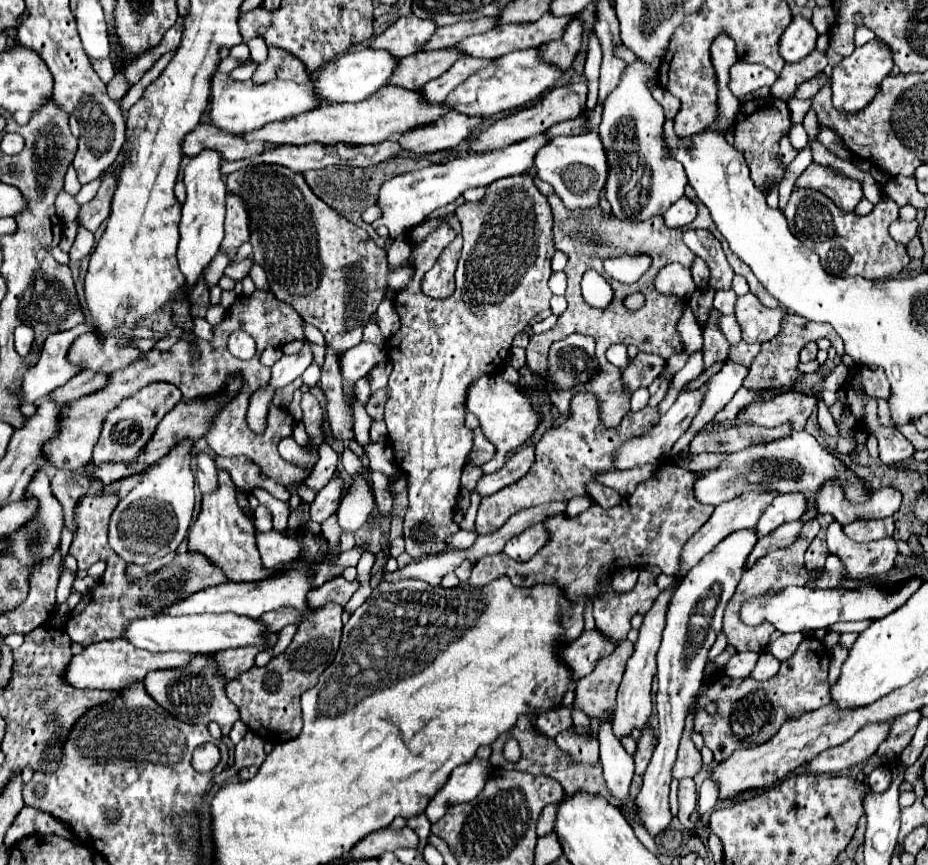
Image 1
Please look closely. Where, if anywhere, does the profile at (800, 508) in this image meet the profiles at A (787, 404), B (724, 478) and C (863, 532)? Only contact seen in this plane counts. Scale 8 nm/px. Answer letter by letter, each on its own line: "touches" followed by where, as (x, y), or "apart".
A: apart
B: touches (792, 492)
C: apart

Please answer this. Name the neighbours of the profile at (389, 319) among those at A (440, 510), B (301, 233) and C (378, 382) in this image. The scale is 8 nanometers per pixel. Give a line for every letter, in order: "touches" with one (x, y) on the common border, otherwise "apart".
A: touches (399, 319)
B: touches (377, 306)
C: apart

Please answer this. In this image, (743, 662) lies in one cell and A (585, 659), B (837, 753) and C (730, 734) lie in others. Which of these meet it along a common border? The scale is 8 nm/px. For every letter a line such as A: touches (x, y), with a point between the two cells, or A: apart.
A: apart
B: apart
C: touches (734, 677)

